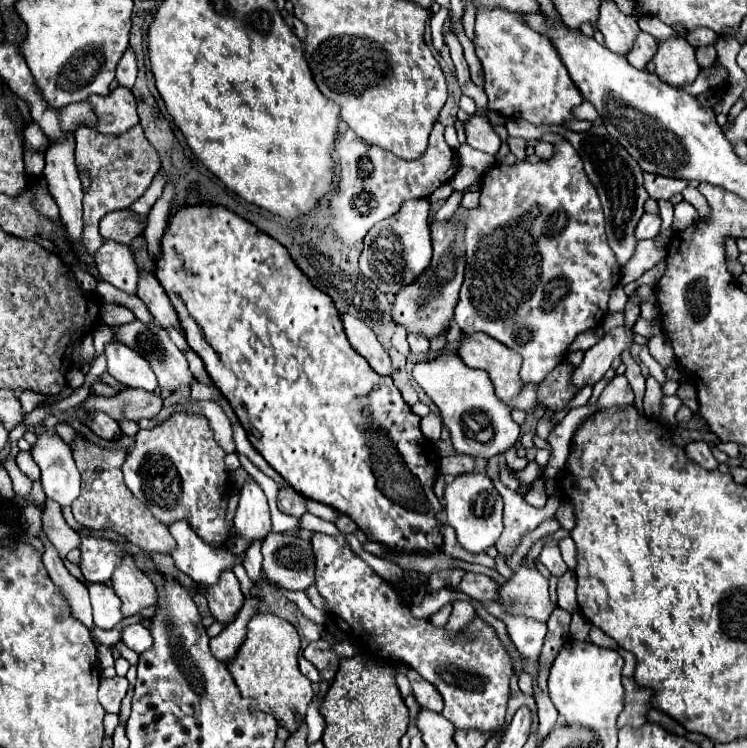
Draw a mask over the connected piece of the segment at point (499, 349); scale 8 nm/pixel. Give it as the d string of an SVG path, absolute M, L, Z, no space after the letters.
M474 333L462 341L458 355L468 367L482 369L490 375L496 397L502 403L512 401L522 391L524 383L518 375L522 365L520 355L516 355L516 351L504 347L496 339L484 333Z

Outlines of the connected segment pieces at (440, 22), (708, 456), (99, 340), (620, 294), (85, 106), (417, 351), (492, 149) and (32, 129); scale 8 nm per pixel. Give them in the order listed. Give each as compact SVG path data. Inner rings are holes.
M441 7L440 10L433 14L430 18L430 28L432 34L432 44L433 47L440 52L441 48L444 46L443 39L443 26L448 19L450 12L450 7Z
M692 441L684 447L684 451L686 451L686 455L690 455L690 459L694 459L704 469L716 469L718 467L718 461L714 459L710 445L704 441Z
M100 327L94 335L94 349L96 349L96 355L100 355L104 351L104 345L112 339L112 329L110 327Z
M616 285L612 291L610 291L610 301L608 301L608 309L614 313L614 311L622 311L624 309L624 305L626 305L626 301L628 301L628 297L624 295L624 291L620 289L622 285Z
M84 99L80 103L72 103L64 109L60 109L58 117L60 117L62 133L74 133L80 125L96 123L96 115L92 113L92 105L88 103L88 99Z
M408 335L408 343L410 343L410 351L414 355L426 355L430 349L430 341L420 335Z
M478 113L470 115L464 121L464 131L466 131L466 143L478 151L496 155L500 149L500 137L490 125L490 121Z
M30 123L24 129L24 143L28 145L28 149L44 151L48 147L48 143L52 143L52 141L42 133L42 129L36 123Z

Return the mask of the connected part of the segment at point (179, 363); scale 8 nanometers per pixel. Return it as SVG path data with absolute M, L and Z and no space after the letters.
M132 321L132 323L124 323L116 329L118 333L118 341L128 345L130 349L138 351L152 367L152 371L156 373L158 377L158 387L164 391L168 389L170 393L176 393L178 387L182 385L188 385L194 381L190 369L188 369L188 361L186 361L186 355L172 343L172 339L168 337L168 333L162 329L162 327L156 327L152 323L142 323L142 321Z

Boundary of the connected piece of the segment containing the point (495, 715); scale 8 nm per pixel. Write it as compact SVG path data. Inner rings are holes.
M314 533L312 537L314 545L314 555L316 555L316 585L318 593L326 601L326 607L330 613L340 617L346 623L356 621L362 625L362 629L372 637L372 641L378 647L380 657L390 657L396 663L404 663L418 671L428 683L432 683L440 695L444 697L444 711L442 715L452 721L454 727L472 727L472 729L484 729L492 731L498 729L504 723L504 713L508 705L508 677L512 677L512 667L510 667L510 657L498 639L496 631L478 615L458 633L446 631L446 627L436 627L428 619L418 619L410 613L408 607L402 605L398 591L392 587L392 583L380 579L352 549L348 543L344 543L340 537L324 535L324 533Z

